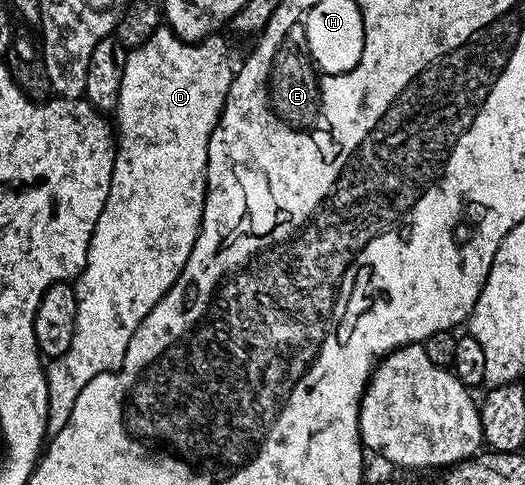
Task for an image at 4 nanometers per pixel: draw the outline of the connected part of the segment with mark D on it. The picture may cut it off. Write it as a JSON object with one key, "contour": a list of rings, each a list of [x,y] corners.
{"contour":[[[159,27],[154,34],[142,45],[129,50],[124,63],[124,79],[120,79],[120,95],[118,96],[118,108],[116,118],[116,148],[114,150],[114,166],[112,167],[112,187],[108,187],[108,199],[104,203],[104,211],[100,211],[100,219],[96,219],[96,227],[92,231],[92,239],[88,247],[88,259],[86,265],[73,282],[76,295],[76,331],[72,335],[72,343],[64,355],[53,358],[45,366],[46,382],[48,383],[48,423],[47,434],[58,433],[68,423],[68,415],[72,415],[72,407],[84,387],[92,383],[97,373],[112,373],[121,365],[124,355],[128,351],[128,343],[140,327],[140,323],[160,303],[162,296],[176,283],[180,271],[184,271],[184,263],[192,255],[192,247],[198,238],[198,232],[202,226],[204,215],[204,203],[206,202],[206,164],[208,163],[208,143],[210,133],[218,126],[218,116],[226,106],[226,96],[230,90],[230,84],[234,81],[235,70],[230,69],[230,53],[226,50],[226,41],[222,35],[203,37],[200,41],[181,41],[168,27]]]}

